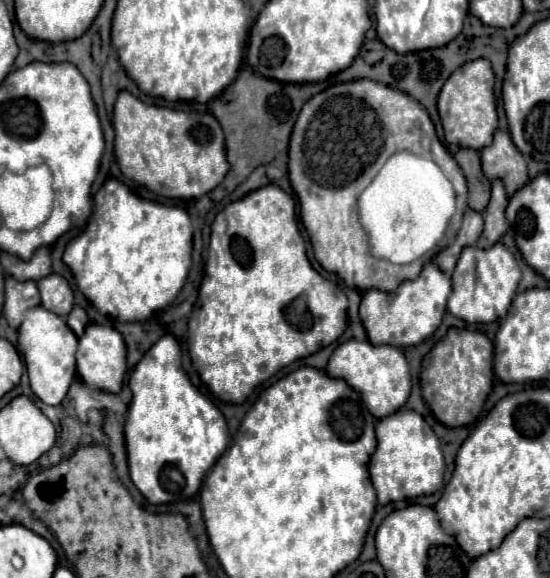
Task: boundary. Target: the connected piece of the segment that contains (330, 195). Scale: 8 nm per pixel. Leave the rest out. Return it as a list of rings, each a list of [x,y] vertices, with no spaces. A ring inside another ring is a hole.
[[[375,80],[335,84],[309,98],[295,122],[289,144],[289,180],[301,204],[301,222],[321,266],[335,272],[349,288],[393,292],[399,282],[415,280],[423,268],[423,260],[395,266],[375,258],[367,246],[367,232],[359,226],[359,194],[371,184],[387,158],[399,150],[411,150],[413,154],[431,158],[443,174],[451,178],[457,194],[457,214],[451,226],[457,228],[459,218],[467,208],[465,176],[455,158],[439,142],[427,110],[409,94]],[[423,134],[435,138],[429,152],[421,146]]]

